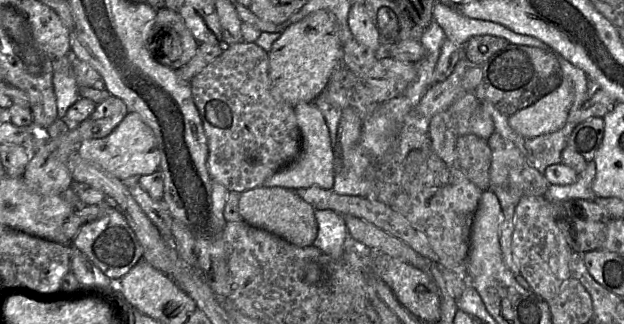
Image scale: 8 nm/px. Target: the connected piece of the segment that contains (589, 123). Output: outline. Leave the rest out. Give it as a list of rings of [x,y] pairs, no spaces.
[[[592,117],[576,125],[568,139],[568,146],[579,152],[587,162],[595,158],[604,138],[602,117]]]

